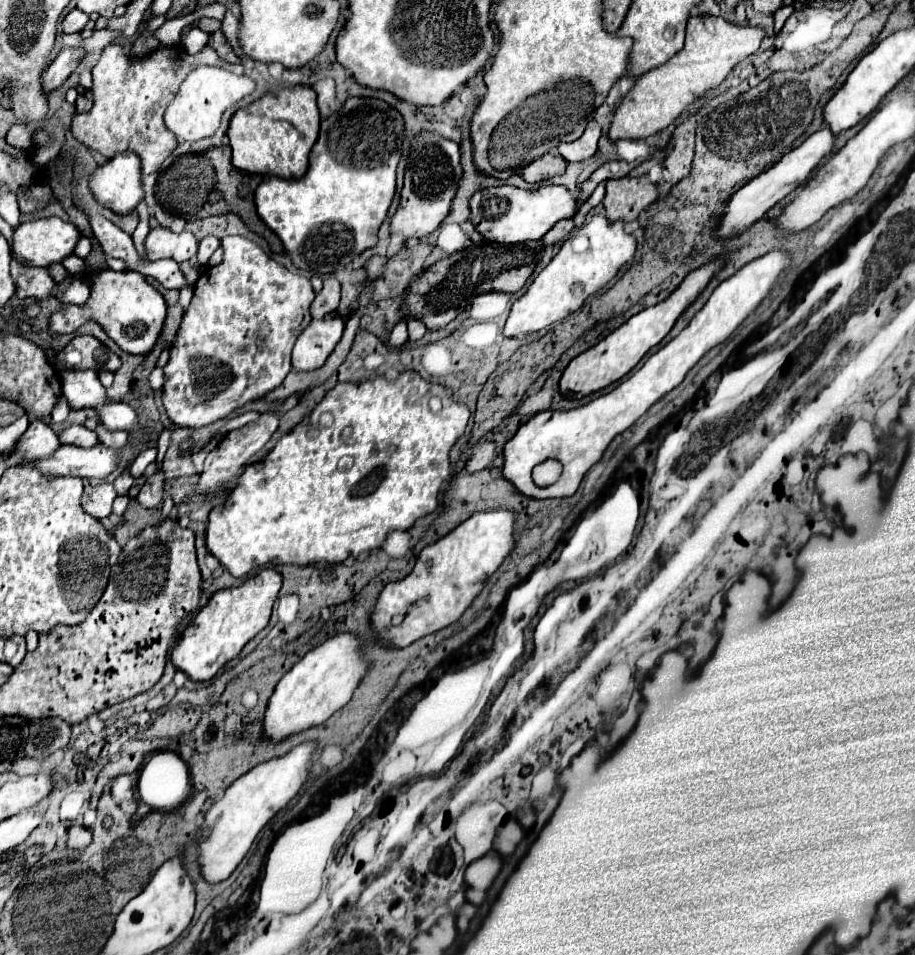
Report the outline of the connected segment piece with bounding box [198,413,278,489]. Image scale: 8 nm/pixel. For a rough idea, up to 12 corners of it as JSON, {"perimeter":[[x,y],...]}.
{"perimeter":[[278,415],[228,433],[206,457],[202,489],[236,479],[278,429]]}

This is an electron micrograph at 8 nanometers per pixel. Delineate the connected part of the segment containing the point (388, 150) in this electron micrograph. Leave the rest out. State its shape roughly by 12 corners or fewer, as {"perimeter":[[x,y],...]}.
{"perimeter":[[350,97],[302,179],[266,177],[262,221],[330,275],[376,245],[402,115]]}

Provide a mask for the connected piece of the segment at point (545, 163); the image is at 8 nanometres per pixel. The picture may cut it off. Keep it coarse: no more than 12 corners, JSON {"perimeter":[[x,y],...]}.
{"perimeter":[[546,153],[522,169],[528,183],[562,175],[566,161]]}

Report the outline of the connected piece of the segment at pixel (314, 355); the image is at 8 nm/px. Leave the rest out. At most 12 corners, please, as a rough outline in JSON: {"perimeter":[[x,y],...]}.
{"perimeter":[[342,319],[312,321],[292,351],[296,371],[320,369],[344,331]]}

